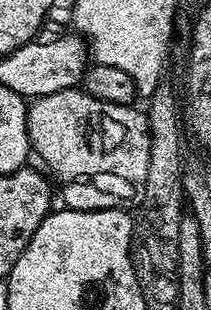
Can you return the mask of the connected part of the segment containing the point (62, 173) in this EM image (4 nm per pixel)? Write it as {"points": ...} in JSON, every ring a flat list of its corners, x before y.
{"points":[[74,88,72,90,64,90,63,92,51,92,51,96,43,96,42,98,32,99,27,106,27,130,29,132,29,145,32,153,37,154,45,161,44,169,61,185,61,194,59,190,59,198,61,198,66,207,70,210,119,210,129,208,129,205,136,203,141,195,145,193,145,185,147,184,147,164,149,163,149,153,151,152,151,140,149,139,149,120,144,113,141,114,137,108,133,106,120,106,119,104,111,104,99,100,95,96,91,96,83,88]]}

